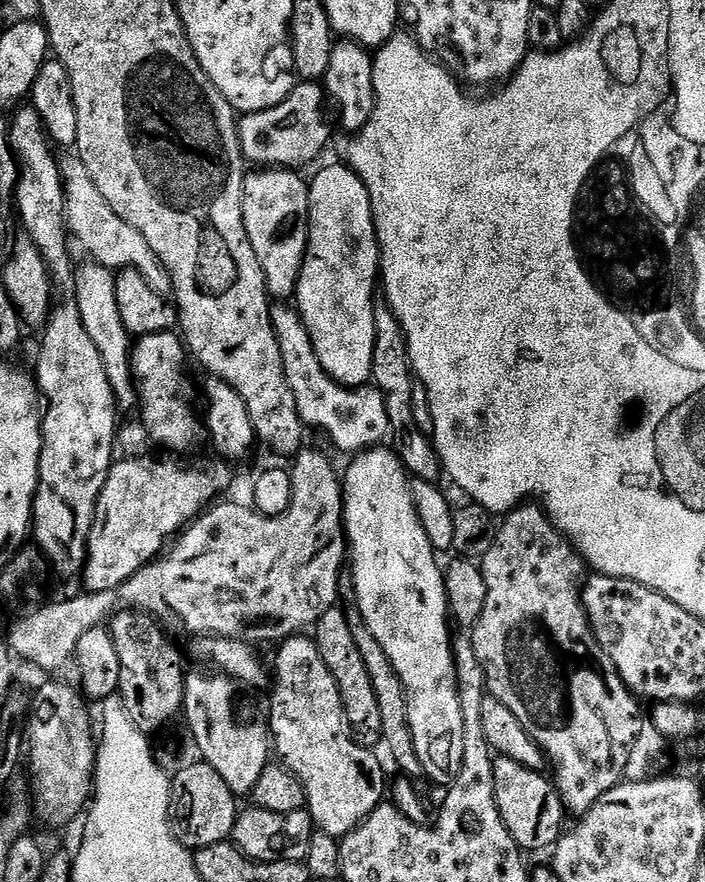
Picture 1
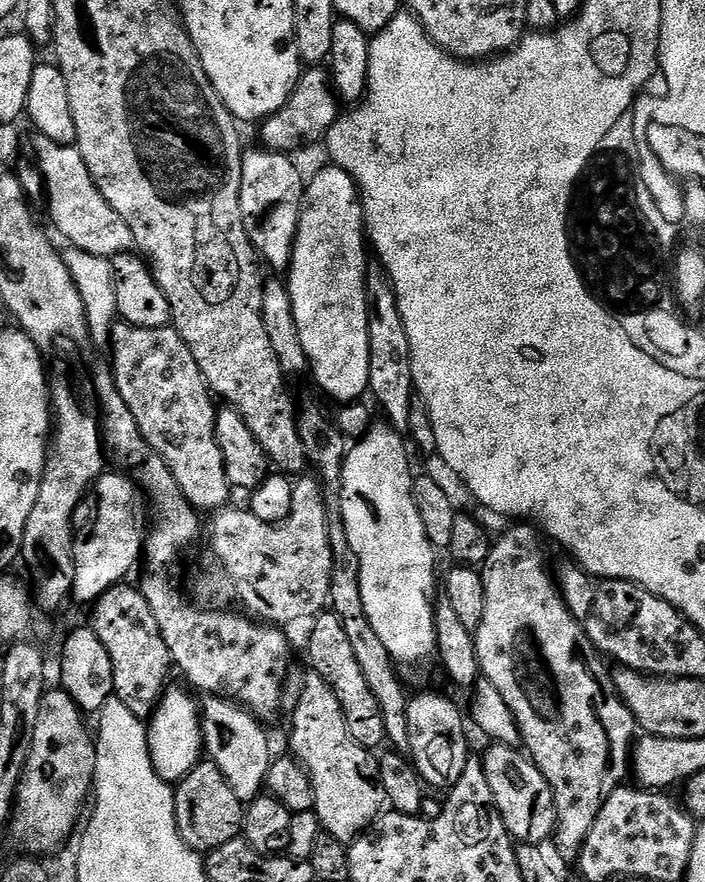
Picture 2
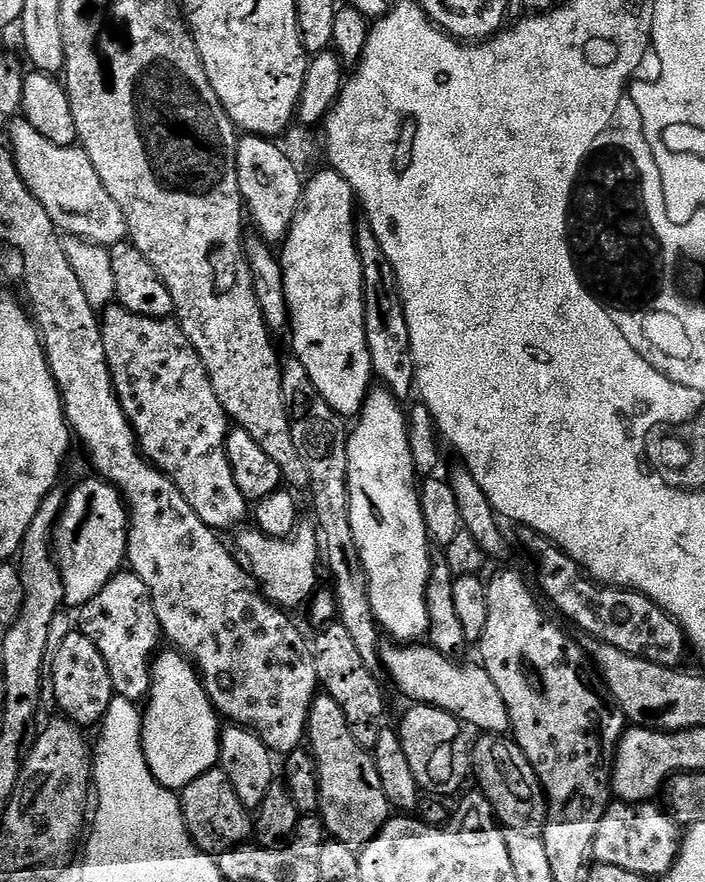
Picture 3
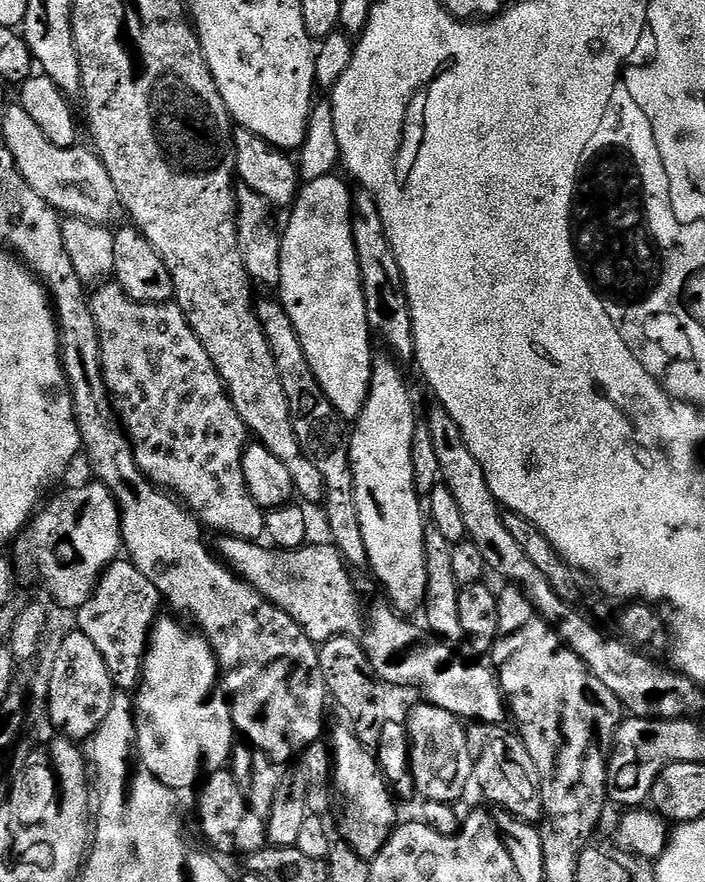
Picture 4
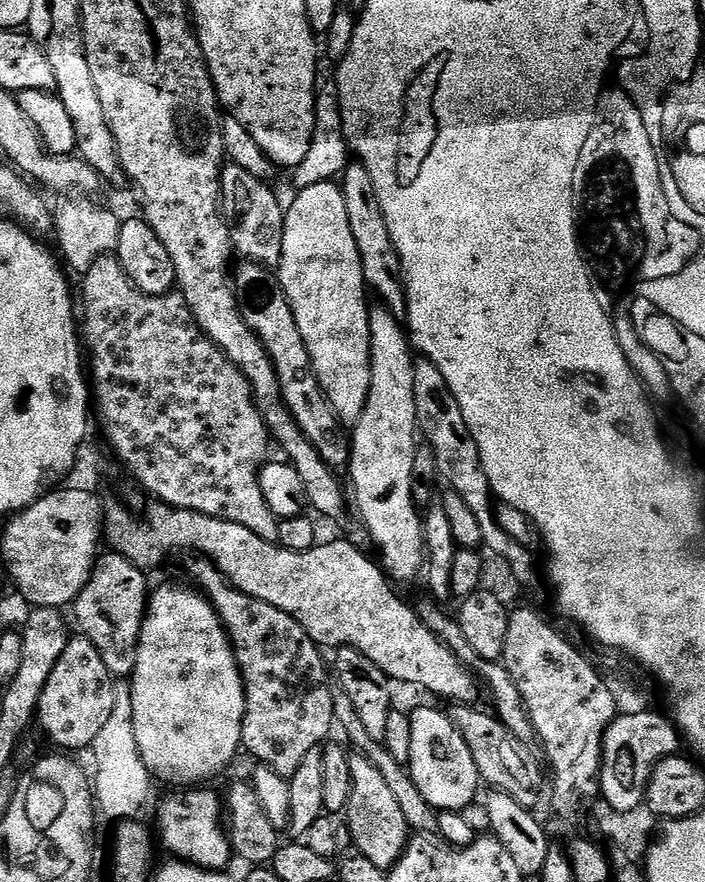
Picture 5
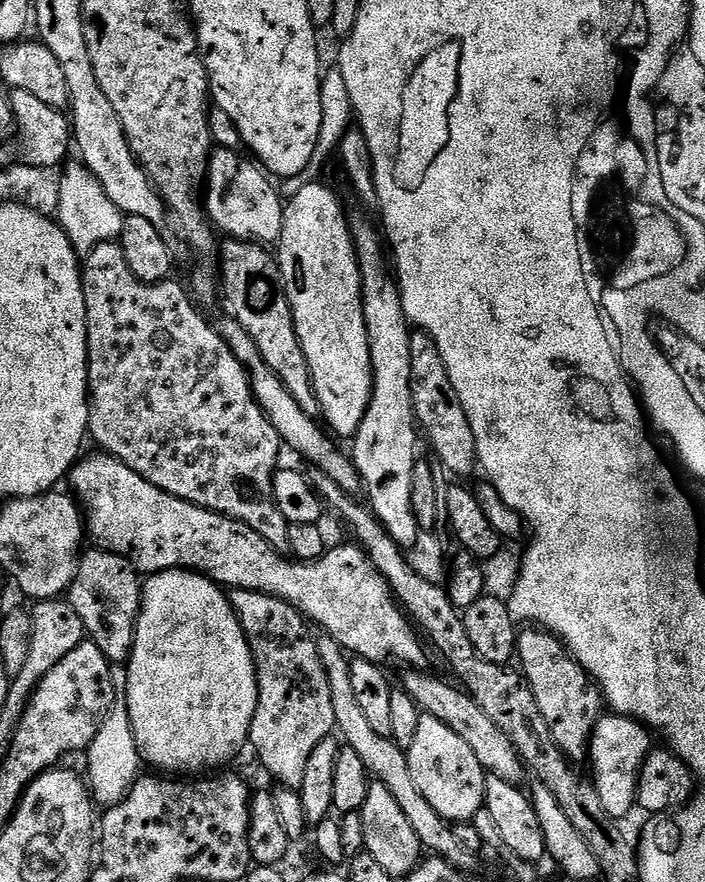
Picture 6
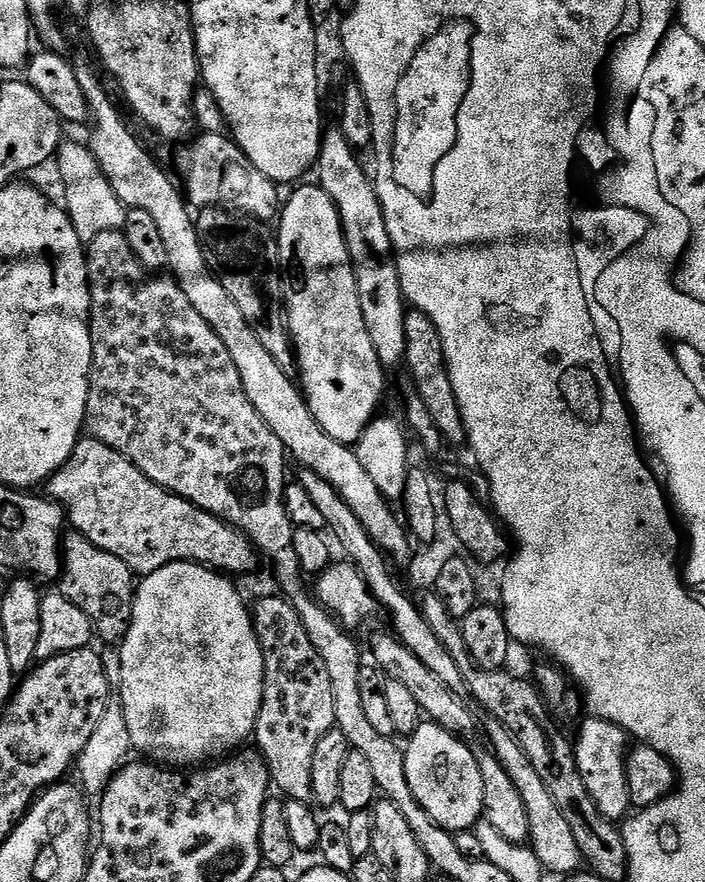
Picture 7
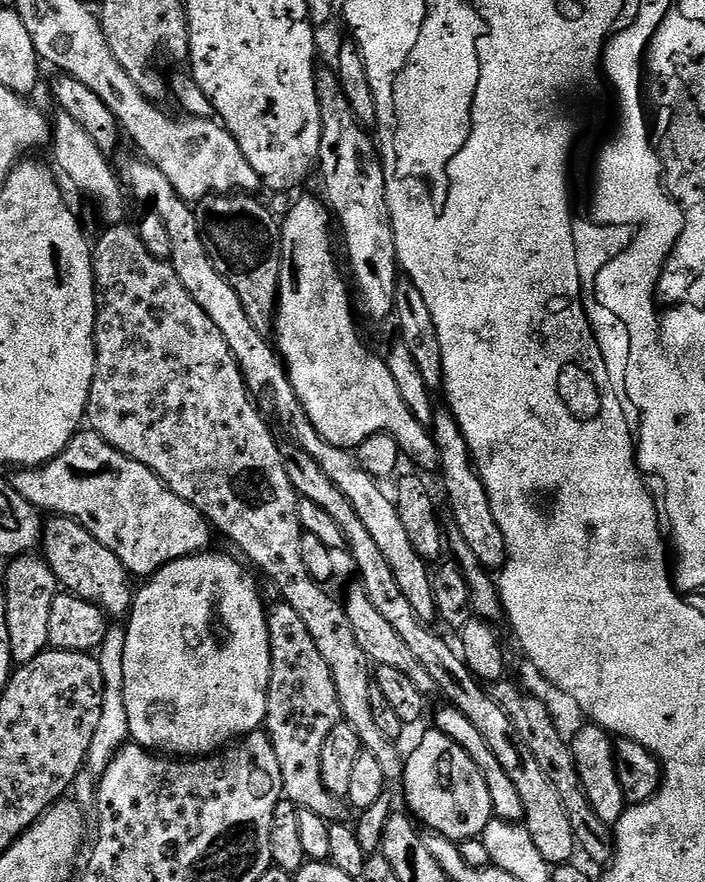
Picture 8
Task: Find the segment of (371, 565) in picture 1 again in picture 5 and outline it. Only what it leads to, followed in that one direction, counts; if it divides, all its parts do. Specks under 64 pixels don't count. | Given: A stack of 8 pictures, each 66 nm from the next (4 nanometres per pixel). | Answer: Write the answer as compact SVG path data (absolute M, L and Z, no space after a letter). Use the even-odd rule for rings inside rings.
M376 306L369 311L370 322L370 390L366 398L366 406L358 421L350 432L352 459L352 488L356 491L354 508L359 519L364 521L372 535L373 545L380 547L379 563L393 581L412 580L421 575L426 564L424 550L424 530L422 516L418 505L412 500L412 471L418 447L418 425L416 422L416 403L414 402L414 348L410 343L409 333L391 310ZM416 708L411 709L410 715L410 758L406 767L412 773L414 786L422 790L422 798L426 798L432 808L459 813L477 799L476 787L482 784L470 746L466 746L464 735L452 725L447 711Z

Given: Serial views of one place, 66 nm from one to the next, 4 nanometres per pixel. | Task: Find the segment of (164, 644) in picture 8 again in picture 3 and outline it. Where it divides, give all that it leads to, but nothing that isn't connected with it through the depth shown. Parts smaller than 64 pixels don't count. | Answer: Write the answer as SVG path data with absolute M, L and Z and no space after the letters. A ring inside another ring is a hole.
M175 650L167 651L161 651L152 662L152 690L142 712L144 753L152 771L153 781L157 780L164 788L182 790L187 784L194 782L194 778L202 778L202 774L219 765L222 720L208 696L208 689L200 679L200 673L196 671L196 665L187 656Z

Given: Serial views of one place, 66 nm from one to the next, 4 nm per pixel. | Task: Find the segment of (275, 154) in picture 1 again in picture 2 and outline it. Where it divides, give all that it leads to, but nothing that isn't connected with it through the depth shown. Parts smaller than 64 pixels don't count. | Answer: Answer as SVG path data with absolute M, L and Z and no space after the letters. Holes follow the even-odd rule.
M312 66L301 75L296 89L282 110L275 112L259 125L263 147L285 154L291 153L291 148L300 148L303 144L312 144L315 140L323 141L338 119L336 112L338 96L333 89L332 77L323 67Z

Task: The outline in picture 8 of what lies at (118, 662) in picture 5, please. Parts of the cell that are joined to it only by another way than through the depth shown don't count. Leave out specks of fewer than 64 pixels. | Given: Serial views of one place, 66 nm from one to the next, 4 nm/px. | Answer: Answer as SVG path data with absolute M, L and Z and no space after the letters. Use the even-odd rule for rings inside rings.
M55 514L43 521L42 558L65 593L98 605L109 618L124 618L131 613L134 588L128 585L130 573L124 569L114 550L106 550L106 546L102 546L102 542L98 542L98 538L94 538L94 534L78 521Z

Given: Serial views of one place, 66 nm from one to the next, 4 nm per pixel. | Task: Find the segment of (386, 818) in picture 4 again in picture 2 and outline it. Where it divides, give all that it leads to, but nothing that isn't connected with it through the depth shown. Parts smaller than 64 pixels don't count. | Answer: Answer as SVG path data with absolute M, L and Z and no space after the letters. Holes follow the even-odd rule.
M308 674L304 680L304 693L292 712L290 752L310 774L316 803L314 811L327 835L345 842L357 840L385 811L379 759L350 738L342 706L338 706L334 690L330 690L321 676Z

